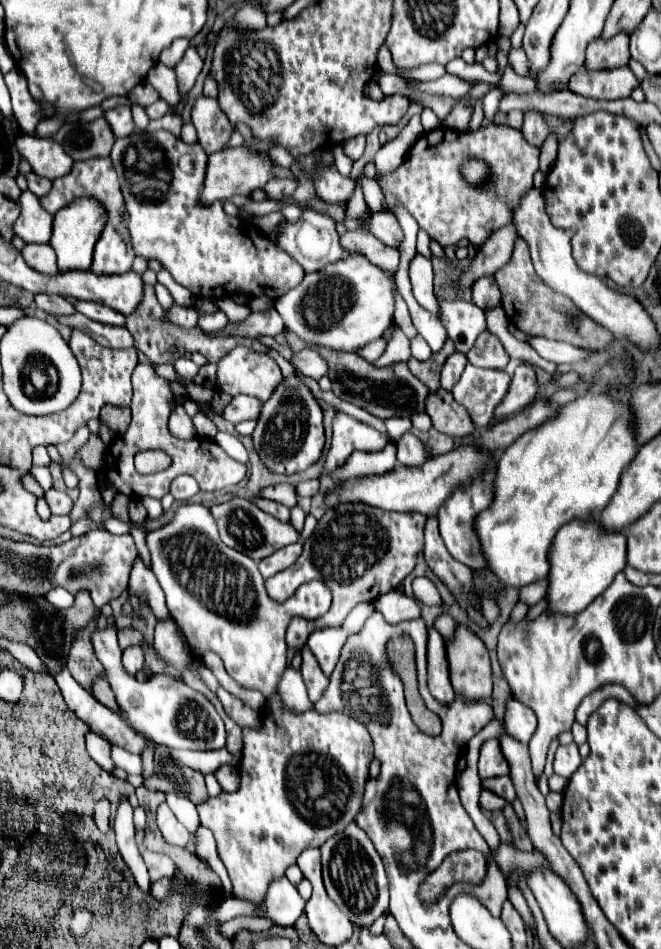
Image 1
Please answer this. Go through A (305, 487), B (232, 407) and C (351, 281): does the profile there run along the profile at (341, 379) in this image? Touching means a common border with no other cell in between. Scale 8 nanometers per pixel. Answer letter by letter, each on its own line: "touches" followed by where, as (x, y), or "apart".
A: apart
B: apart
C: touches (342, 351)

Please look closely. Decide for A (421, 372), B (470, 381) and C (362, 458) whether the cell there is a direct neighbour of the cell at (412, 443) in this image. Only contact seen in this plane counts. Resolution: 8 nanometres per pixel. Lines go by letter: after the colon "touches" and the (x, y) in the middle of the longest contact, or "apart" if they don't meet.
A: apart
B: apart
C: touches (396, 452)

